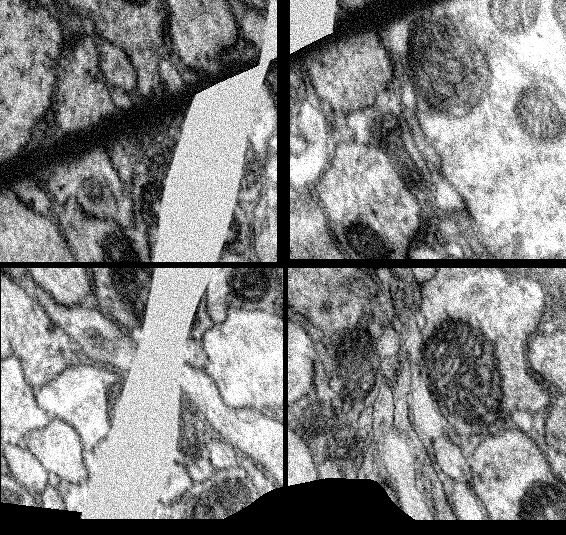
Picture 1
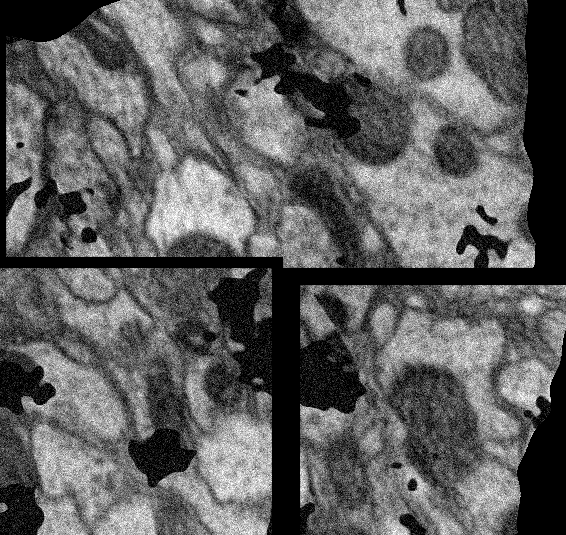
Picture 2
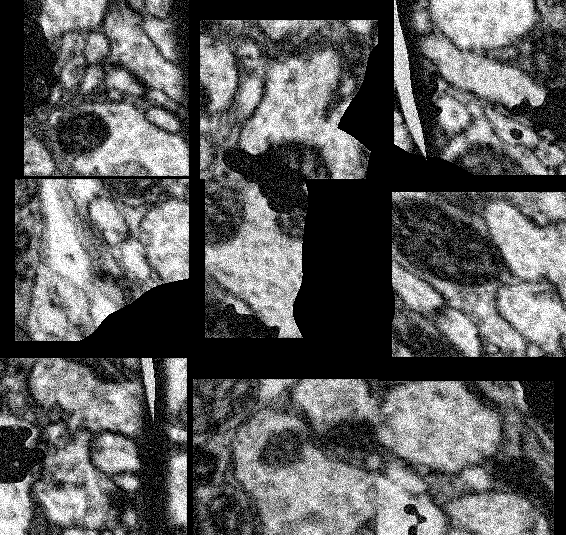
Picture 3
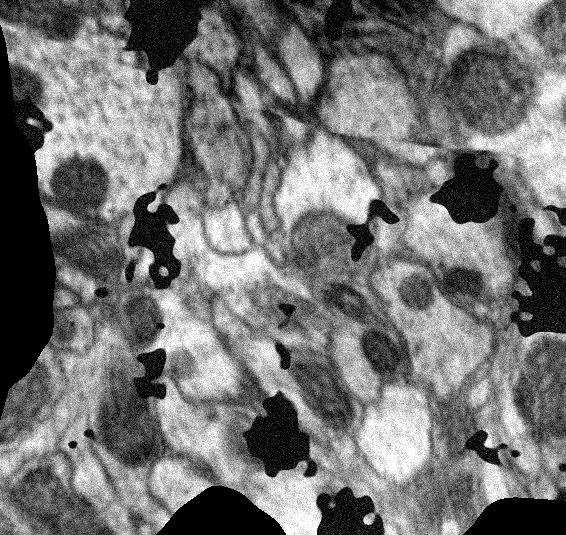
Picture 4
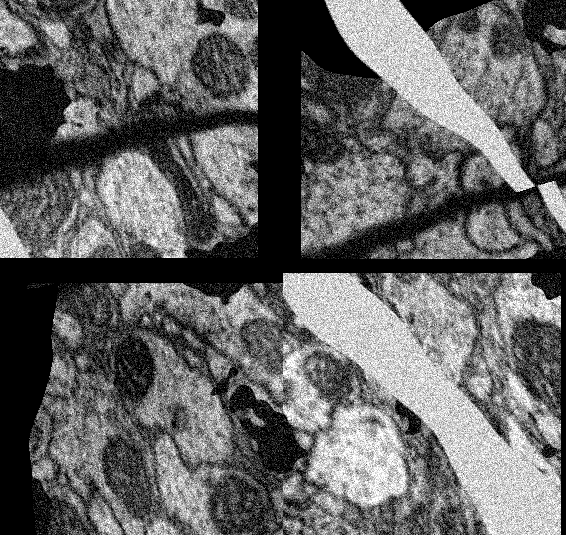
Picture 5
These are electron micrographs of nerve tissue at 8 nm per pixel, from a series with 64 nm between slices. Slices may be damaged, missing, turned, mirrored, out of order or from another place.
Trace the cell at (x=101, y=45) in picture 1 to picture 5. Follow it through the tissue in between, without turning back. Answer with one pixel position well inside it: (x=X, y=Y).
(x=477, y=168)

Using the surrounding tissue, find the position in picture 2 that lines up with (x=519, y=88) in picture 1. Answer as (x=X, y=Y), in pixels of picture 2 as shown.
(x=441, y=131)

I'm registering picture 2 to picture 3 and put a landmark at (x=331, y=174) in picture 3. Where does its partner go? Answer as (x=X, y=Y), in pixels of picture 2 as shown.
(x=463, y=396)

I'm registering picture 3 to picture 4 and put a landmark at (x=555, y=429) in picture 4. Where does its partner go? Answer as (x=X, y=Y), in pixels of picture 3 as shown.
(x=125, y=184)

